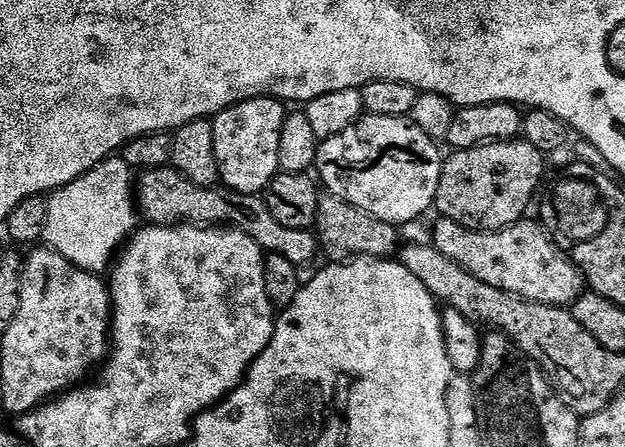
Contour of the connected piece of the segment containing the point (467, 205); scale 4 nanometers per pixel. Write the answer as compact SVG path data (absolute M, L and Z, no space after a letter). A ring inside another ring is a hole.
M523 138L515 140L500 140L496 144L483 144L477 148L470 150L462 150L461 152L453 151L452 157L443 161L444 169L440 175L438 182L438 194L436 195L436 203L434 205L435 211L440 211L439 215L445 220L453 220L458 222L458 226L469 228L475 232L500 232L504 228L511 228L512 225L517 224L520 220L525 219L528 207L532 204L532 199L536 196L536 191L540 188L540 179L544 176L544 160L546 160L545 153L534 150L534 146L530 146Z

